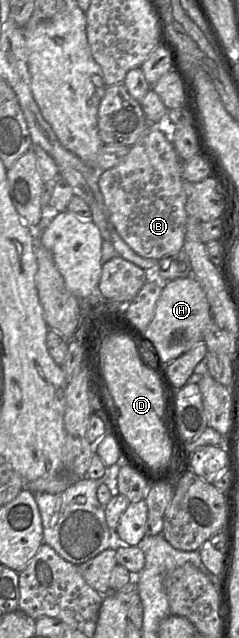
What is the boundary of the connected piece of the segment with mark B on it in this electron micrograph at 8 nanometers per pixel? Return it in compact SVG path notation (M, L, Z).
M168 112L159 123L150 123L141 138L130 147L126 158L117 166L100 171L99 187L104 197L109 220L126 244L138 255L159 260L183 249L185 234L185 194L181 159L166 136Z

